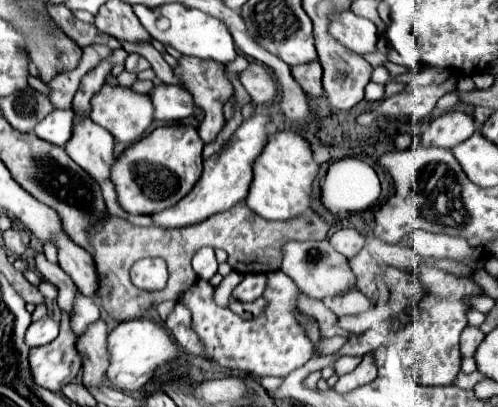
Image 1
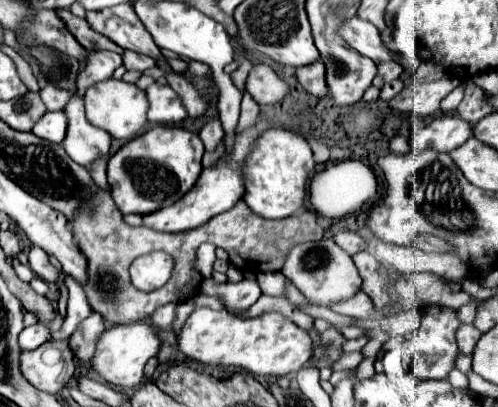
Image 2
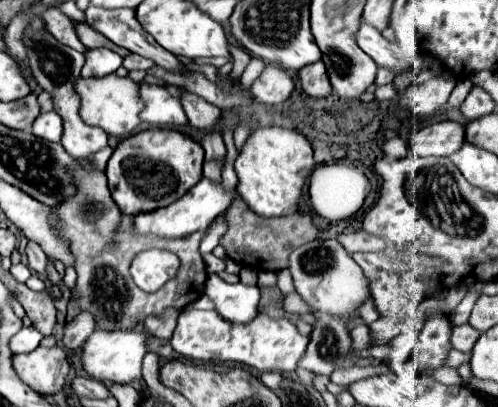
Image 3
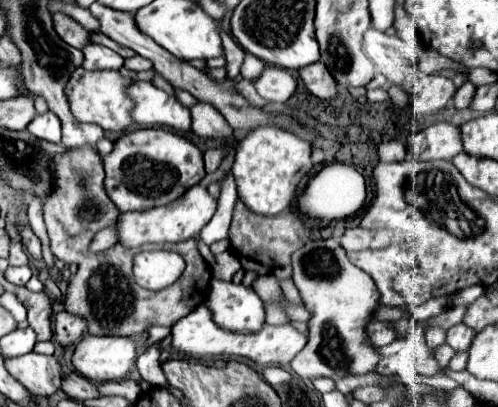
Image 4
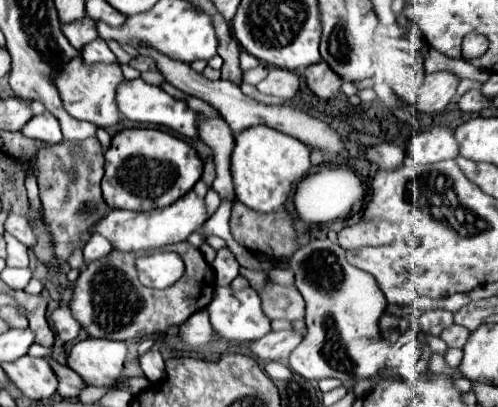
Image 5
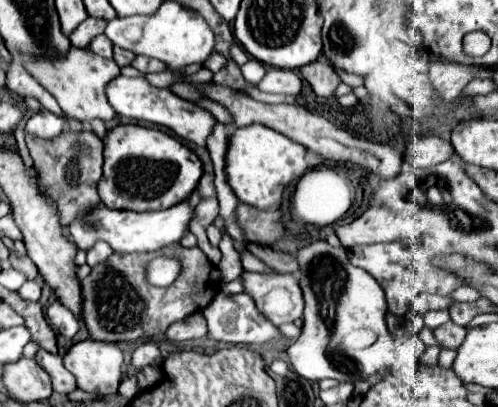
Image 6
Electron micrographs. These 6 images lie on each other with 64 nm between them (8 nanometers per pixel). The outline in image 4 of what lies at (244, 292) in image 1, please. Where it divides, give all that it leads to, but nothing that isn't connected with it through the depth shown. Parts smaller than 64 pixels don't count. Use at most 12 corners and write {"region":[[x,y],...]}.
{"region":[[210,280],[208,308],[230,332],[264,324],[262,300],[242,284]]}

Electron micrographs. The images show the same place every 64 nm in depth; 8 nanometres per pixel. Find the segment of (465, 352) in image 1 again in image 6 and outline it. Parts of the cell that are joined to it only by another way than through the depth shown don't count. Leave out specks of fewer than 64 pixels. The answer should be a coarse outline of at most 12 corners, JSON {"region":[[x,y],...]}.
{"region":[[442,324],[434,336],[444,348],[460,348],[466,328]]}

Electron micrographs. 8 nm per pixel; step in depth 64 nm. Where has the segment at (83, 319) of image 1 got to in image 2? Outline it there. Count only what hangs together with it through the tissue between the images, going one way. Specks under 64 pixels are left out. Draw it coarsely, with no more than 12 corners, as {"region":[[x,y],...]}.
{"region":[[66,276],[68,316],[62,324],[64,336],[92,314],[84,288]]}

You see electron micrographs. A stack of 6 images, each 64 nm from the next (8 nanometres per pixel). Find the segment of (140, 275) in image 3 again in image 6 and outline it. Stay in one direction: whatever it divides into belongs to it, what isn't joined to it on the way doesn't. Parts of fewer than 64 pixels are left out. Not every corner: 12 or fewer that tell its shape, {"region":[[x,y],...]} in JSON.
{"region":[[158,256],[146,264],[148,284],[170,286],[180,262]]}

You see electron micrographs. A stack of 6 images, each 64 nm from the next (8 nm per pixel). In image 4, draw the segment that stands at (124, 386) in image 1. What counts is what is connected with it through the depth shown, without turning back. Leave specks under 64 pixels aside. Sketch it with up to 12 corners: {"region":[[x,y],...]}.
{"region":[[84,336],[72,364],[92,382],[136,368],[132,336]]}

